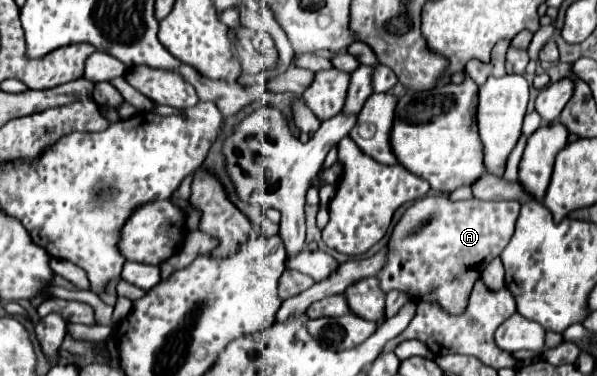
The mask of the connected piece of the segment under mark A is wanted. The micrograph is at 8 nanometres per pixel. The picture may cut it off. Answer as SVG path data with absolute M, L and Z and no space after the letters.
M423 197L415 201L389 239L389 261L379 271L381 289L409 291L417 301L437 301L449 313L461 313L473 283L485 265L501 255L513 237L519 215L517 201L449 201L449 197Z

